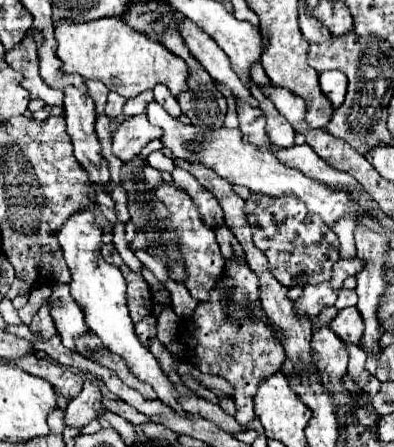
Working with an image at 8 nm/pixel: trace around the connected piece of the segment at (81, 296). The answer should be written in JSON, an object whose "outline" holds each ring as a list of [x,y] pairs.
{"outline":[[[82,209],[70,215],[58,231],[58,241],[64,251],[66,265],[70,267],[70,273],[72,273],[72,281],[70,281],[72,297],[84,309],[86,325],[90,327],[90,331],[94,331],[112,353],[124,357],[128,361],[128,367],[134,371],[134,375],[146,381],[156,391],[162,403],[170,405],[178,415],[186,415],[180,403],[174,399],[174,395],[178,393],[172,387],[170,379],[164,375],[164,371],[158,367],[156,357],[146,347],[142,347],[142,343],[138,343],[138,337],[134,333],[134,325],[126,307],[126,283],[120,269],[114,269],[114,265],[108,265],[98,257],[100,245],[102,245],[102,225],[96,223],[96,213],[90,209]]]}

